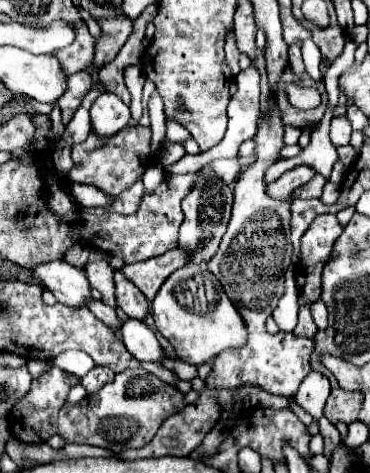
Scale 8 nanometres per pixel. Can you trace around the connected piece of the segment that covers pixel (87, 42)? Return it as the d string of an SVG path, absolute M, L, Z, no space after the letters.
M82 25L82 29L78 29L76 41L70 47L58 51L56 57L60 59L62 69L66 69L68 75L84 71L92 65L92 61L94 61L94 39L88 33L86 25Z

